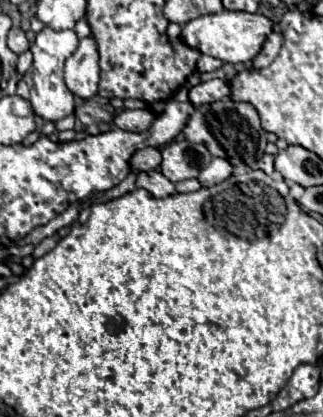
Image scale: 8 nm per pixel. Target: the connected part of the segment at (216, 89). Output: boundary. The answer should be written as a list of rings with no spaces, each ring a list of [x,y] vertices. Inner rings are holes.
[[[214,78],[214,80],[208,80],[208,82],[200,82],[198,86],[194,86],[190,90],[190,102],[194,106],[200,106],[200,104],[212,104],[216,100],[222,100],[230,96],[230,86],[226,80],[220,80],[220,78]]]

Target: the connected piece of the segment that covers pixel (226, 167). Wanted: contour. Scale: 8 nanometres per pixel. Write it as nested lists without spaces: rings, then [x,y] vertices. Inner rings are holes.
[[[214,158],[198,176],[202,186],[214,186],[224,182],[234,172],[234,166],[226,158]]]

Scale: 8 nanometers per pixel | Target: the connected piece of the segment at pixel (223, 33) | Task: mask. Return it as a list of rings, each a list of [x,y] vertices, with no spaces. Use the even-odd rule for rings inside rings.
[[[224,10],[222,14],[206,14],[206,16],[200,16],[192,22],[188,22],[182,28],[180,36],[188,46],[200,50],[202,54],[220,58],[222,62],[236,64],[236,62],[250,62],[262,50],[268,34],[272,30],[274,30],[274,22],[262,14]]]

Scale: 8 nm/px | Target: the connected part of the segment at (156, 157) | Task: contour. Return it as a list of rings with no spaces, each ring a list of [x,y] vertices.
[[[142,148],[142,150],[136,150],[134,156],[130,158],[130,168],[134,172],[148,172],[148,170],[156,170],[160,162],[162,162],[162,156],[158,148]]]

